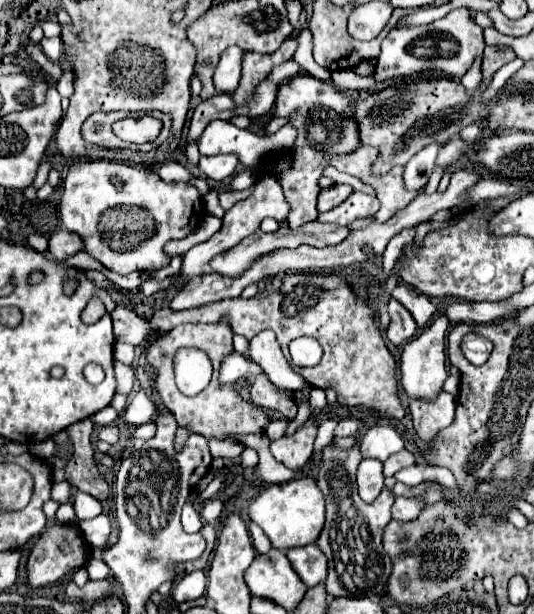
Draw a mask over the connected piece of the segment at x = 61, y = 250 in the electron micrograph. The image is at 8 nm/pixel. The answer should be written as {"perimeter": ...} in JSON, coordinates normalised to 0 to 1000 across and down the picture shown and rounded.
{"perimeter":[[[127,375],[103,376],[94,391],[90,391],[90,410],[101,417],[101,423],[120,427],[124,420],[139,417],[142,410],[150,410],[157,404],[157,397],[150,394],[146,381],[135,381]]]}

